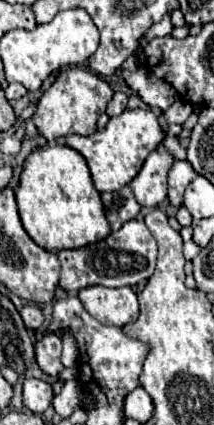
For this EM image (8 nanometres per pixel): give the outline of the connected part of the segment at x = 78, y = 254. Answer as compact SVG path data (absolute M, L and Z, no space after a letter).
M131 220L125 222L117 232L111 232L107 238L93 242L91 246L73 248L73 250L59 250L57 258L61 262L61 276L59 276L59 288L65 292L81 290L87 286L109 286L109 288L121 288L121 286L137 286L155 270L157 260L157 244L151 232L147 230L145 222Z

